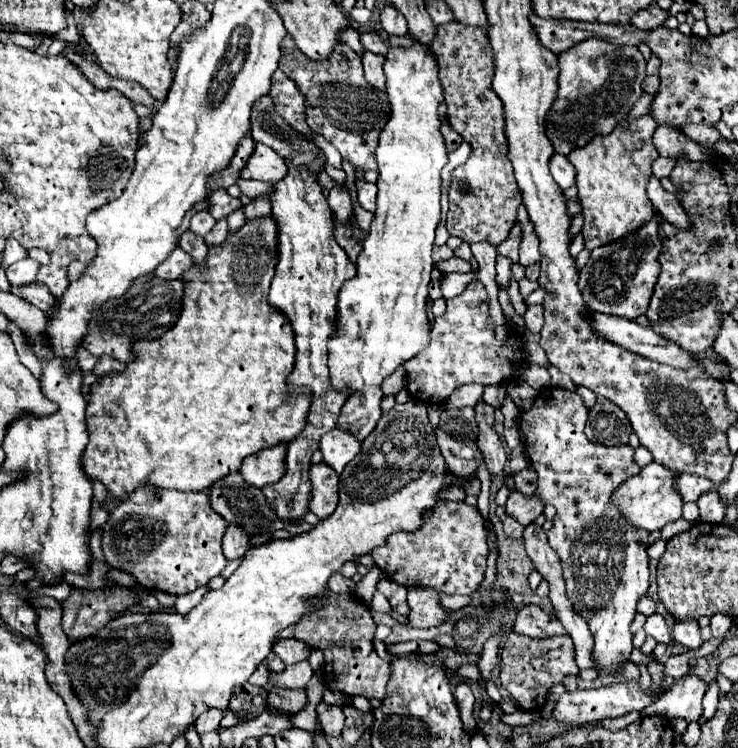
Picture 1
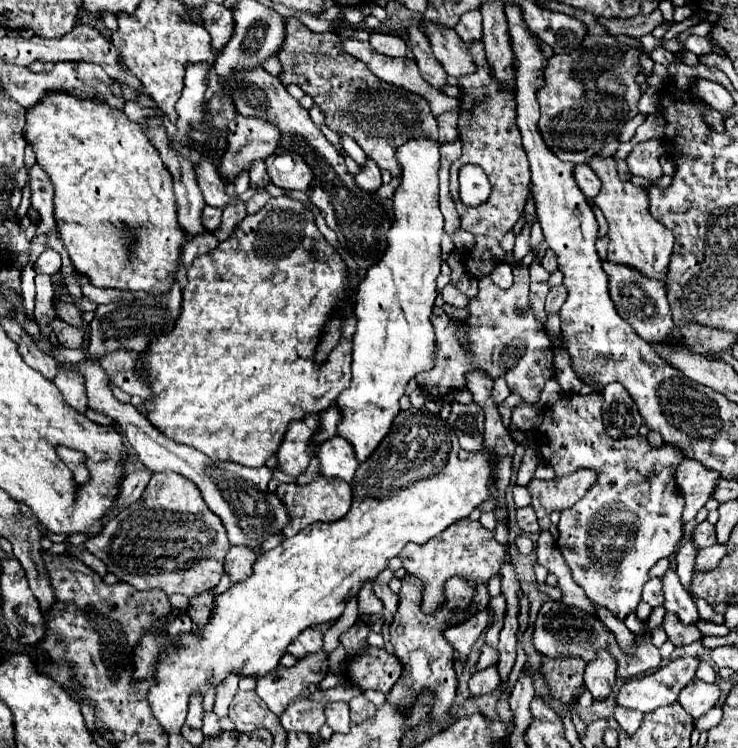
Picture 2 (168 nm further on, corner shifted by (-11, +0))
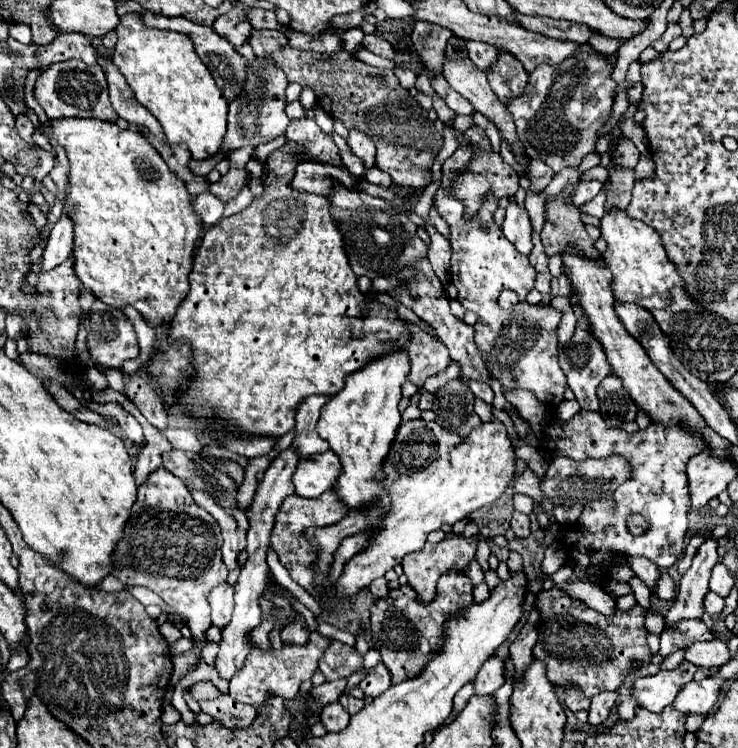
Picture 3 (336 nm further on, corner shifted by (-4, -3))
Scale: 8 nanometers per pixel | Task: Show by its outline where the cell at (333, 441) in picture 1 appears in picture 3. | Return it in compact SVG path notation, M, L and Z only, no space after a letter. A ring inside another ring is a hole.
M332 451L310 455L308 459L302 459L294 471L294 485L298 497L320 497L324 491L332 487L336 481L336 475L340 475L340 463Z

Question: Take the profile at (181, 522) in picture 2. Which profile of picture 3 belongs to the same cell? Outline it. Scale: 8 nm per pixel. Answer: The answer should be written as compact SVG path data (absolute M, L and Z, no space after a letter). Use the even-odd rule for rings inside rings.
M158 467L138 487L138 499L124 527L124 539L116 547L114 577L122 579L126 585L142 585L154 591L176 615L180 615L186 621L186 625L192 631L192 641L198 645L198 649L202 649L206 641L206 629L210 627L208 593L212 591L212 587L224 583L228 577L228 569L222 563L220 547L222 533L216 519L212 519L208 511L196 505L190 491L184 487L184 483L180 483L176 475L172 475L164 467Z

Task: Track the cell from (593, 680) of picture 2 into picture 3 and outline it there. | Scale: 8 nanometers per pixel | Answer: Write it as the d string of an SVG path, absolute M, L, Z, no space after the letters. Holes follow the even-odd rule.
M604 691L604 693L592 697L592 709L590 709L590 715L588 715L588 723L592 727L598 727L608 719L612 707L616 705L616 697L618 697L618 693L614 693L614 691L612 693Z

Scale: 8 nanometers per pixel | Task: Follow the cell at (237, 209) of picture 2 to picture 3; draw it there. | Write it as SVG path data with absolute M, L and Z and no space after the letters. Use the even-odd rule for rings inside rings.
M230 167L226 175L222 175L222 179L218 183L210 185L210 193L216 195L218 199L222 199L224 203L228 203L230 199L234 199L242 187L246 185L248 179L248 171L246 169L234 169Z

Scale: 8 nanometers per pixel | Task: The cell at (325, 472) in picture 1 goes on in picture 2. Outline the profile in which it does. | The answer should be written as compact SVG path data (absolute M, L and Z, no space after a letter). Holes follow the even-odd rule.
M315 474L313 482L305 484L305 486L281 484L277 494L283 496L283 502L287 504L287 508L291 508L291 526L283 528L285 536L293 536L313 522L335 522L335 520L343 518L351 506L351 486L345 480L325 478L321 474Z

